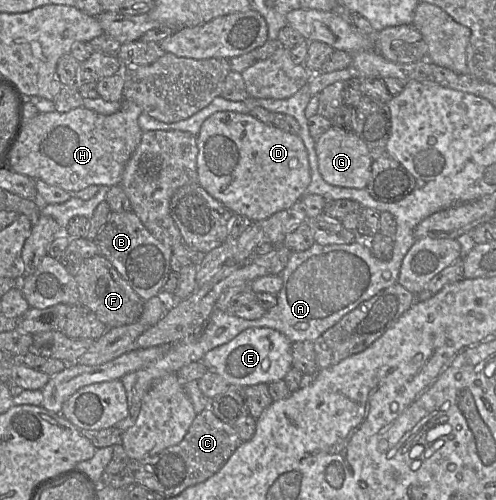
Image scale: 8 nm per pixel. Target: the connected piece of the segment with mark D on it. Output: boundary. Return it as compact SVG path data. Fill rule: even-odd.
M220 111L203 122L196 138L199 184L234 214L258 222L290 208L306 194L311 170L299 135L265 124L250 113Z

